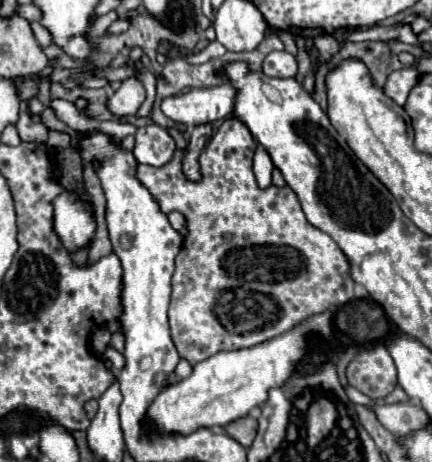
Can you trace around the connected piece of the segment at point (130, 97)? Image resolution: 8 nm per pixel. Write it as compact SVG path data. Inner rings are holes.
M128 78L114 92L114 96L108 98L106 106L118 118L122 118L122 116L134 116L136 110L140 108L140 104L144 102L144 98L146 98L146 92L144 92L142 82L138 78Z

